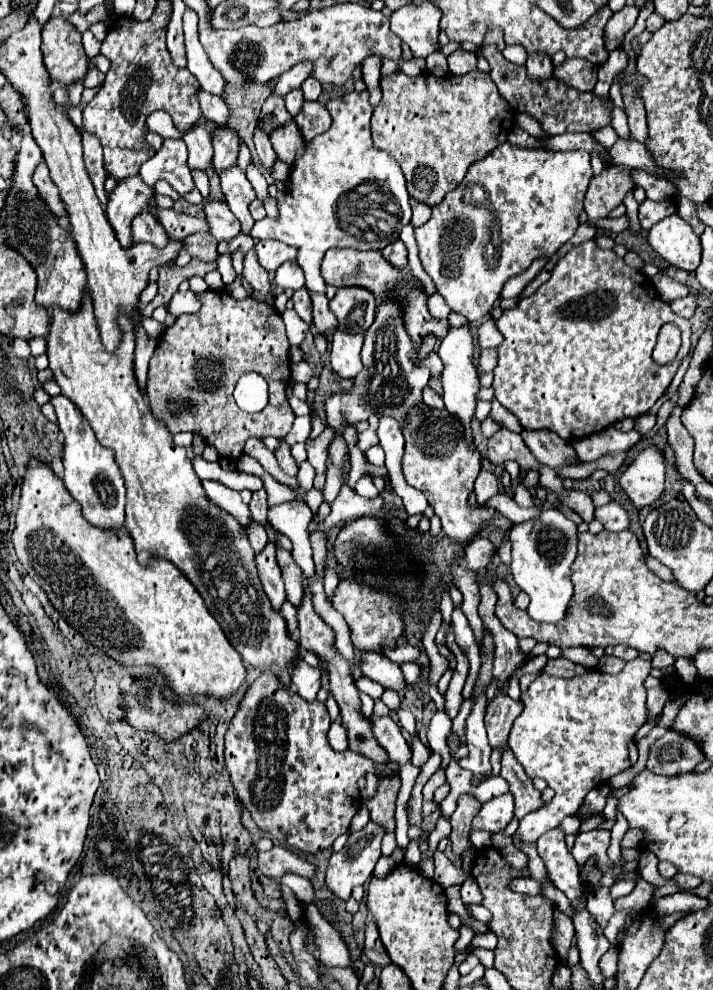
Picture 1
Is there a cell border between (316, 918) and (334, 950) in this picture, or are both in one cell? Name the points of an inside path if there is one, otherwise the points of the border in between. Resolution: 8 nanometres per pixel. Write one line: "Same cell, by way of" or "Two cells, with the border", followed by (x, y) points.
Same cell, by way of (326, 934)

